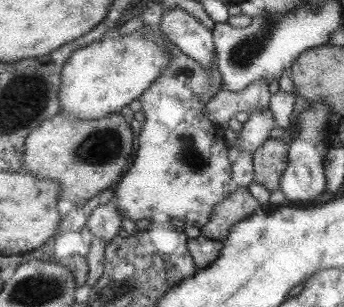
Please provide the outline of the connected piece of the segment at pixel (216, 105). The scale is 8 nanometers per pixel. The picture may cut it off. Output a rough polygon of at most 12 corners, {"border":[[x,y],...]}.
{"border":[[268,83],[218,90],[204,117],[227,131],[237,112],[269,107]]}

